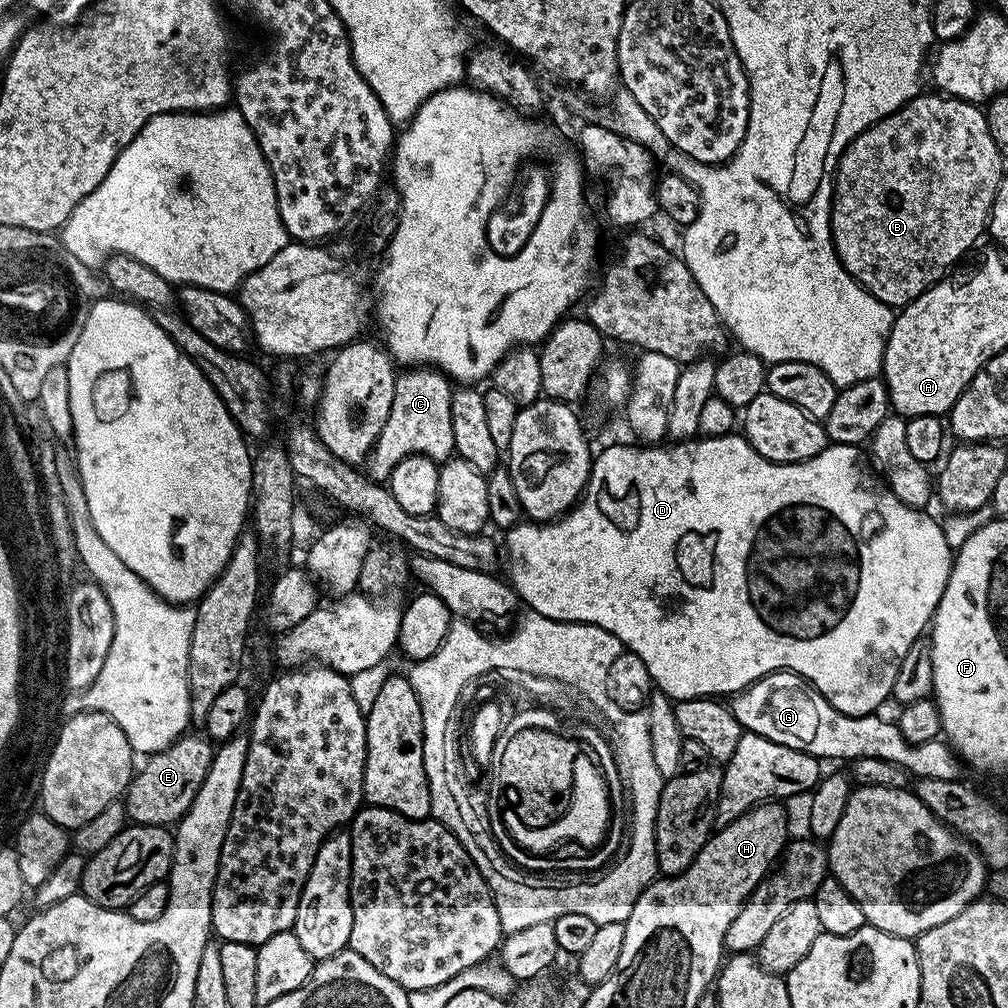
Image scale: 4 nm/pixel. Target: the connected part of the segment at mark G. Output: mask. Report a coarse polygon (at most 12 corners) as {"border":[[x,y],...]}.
{"border":[[764,676],[731,697],[744,732],[821,762],[882,758],[961,779],[943,738],[906,742],[880,714],[842,714],[807,682]]}

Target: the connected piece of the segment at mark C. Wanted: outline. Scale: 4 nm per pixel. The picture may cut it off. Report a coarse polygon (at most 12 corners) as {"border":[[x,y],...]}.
{"border":[[412,366],[366,461],[387,482],[407,456],[453,459],[453,385]]}

